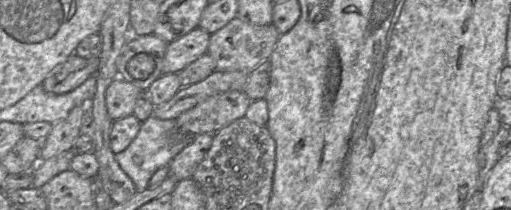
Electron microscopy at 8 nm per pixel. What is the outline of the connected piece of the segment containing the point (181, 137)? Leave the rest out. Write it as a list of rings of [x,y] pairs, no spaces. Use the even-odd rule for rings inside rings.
[[[150,116],[141,123],[140,130],[135,139],[122,152],[114,155],[120,169],[132,180],[137,192],[147,189],[152,175],[160,168],[168,166],[173,158],[182,151],[189,142],[189,137],[194,135],[183,134],[176,120],[162,120]]]

